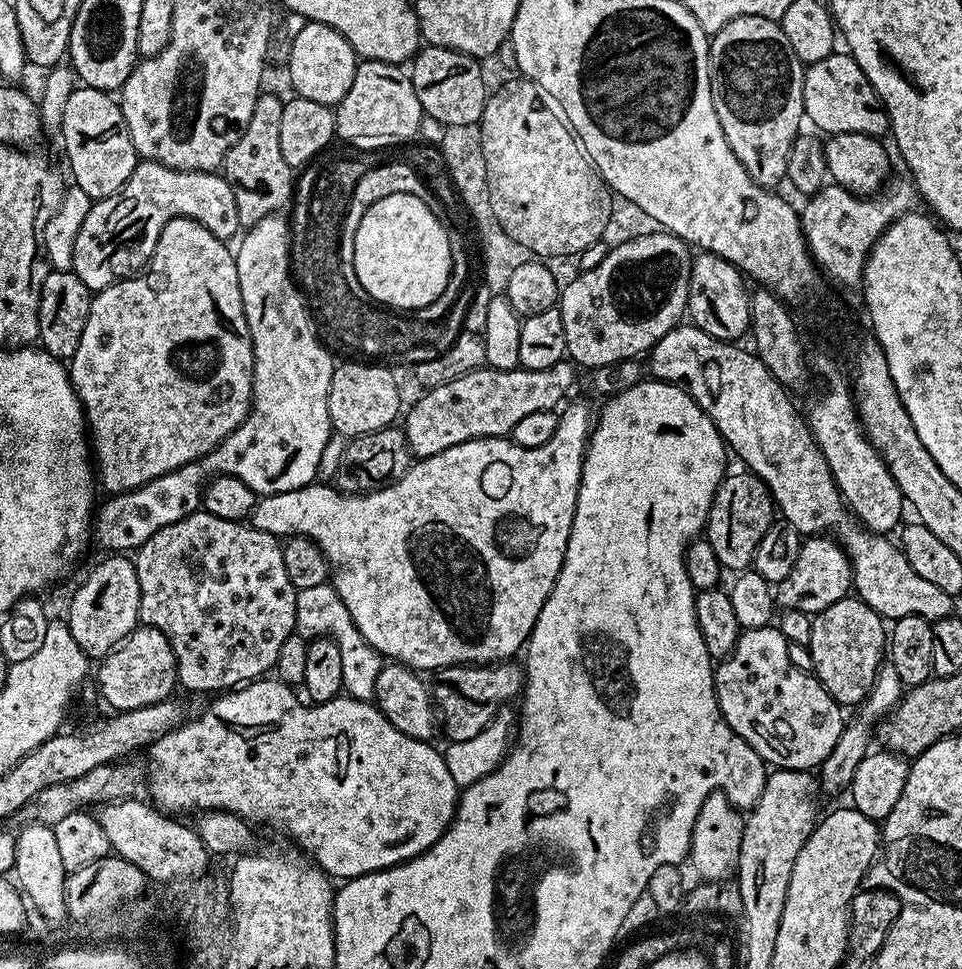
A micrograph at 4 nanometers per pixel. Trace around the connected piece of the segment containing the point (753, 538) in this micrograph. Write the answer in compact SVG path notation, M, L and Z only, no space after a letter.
M740 470L737 476L725 475L714 494L714 502L710 506L710 514L706 525L706 538L718 554L721 569L739 574L752 568L752 559L756 553L758 542L762 542L762 534L774 523L774 505L772 496L763 480L759 480L753 472Z

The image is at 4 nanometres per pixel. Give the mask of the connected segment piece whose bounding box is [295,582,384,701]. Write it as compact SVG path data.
M329 583L314 587L301 588L295 600L295 633L304 639L321 639L329 636L341 653L343 691L356 700L371 701L375 697L378 674L384 660L380 653L373 650L361 632L354 626L349 610L342 605L342 600Z

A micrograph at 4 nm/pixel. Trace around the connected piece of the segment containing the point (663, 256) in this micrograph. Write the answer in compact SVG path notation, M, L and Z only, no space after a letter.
M663 230L634 238L630 242L611 245L606 258L594 270L581 272L574 277L570 286L560 290L558 307L562 314L562 326L566 329L567 359L573 365L589 370L616 365L624 360L635 361L651 352L653 346L671 328L675 328L685 315L692 258L689 245L679 240L674 233Z

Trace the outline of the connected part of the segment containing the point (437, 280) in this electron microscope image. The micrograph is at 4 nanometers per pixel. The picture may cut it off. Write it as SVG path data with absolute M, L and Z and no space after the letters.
M390 194L382 202L374 202L358 230L354 234L354 270L356 282L371 300L379 304L388 304L392 308L422 308L433 304L446 290L452 273L454 243L448 237L444 224L431 212L429 201L410 194Z

